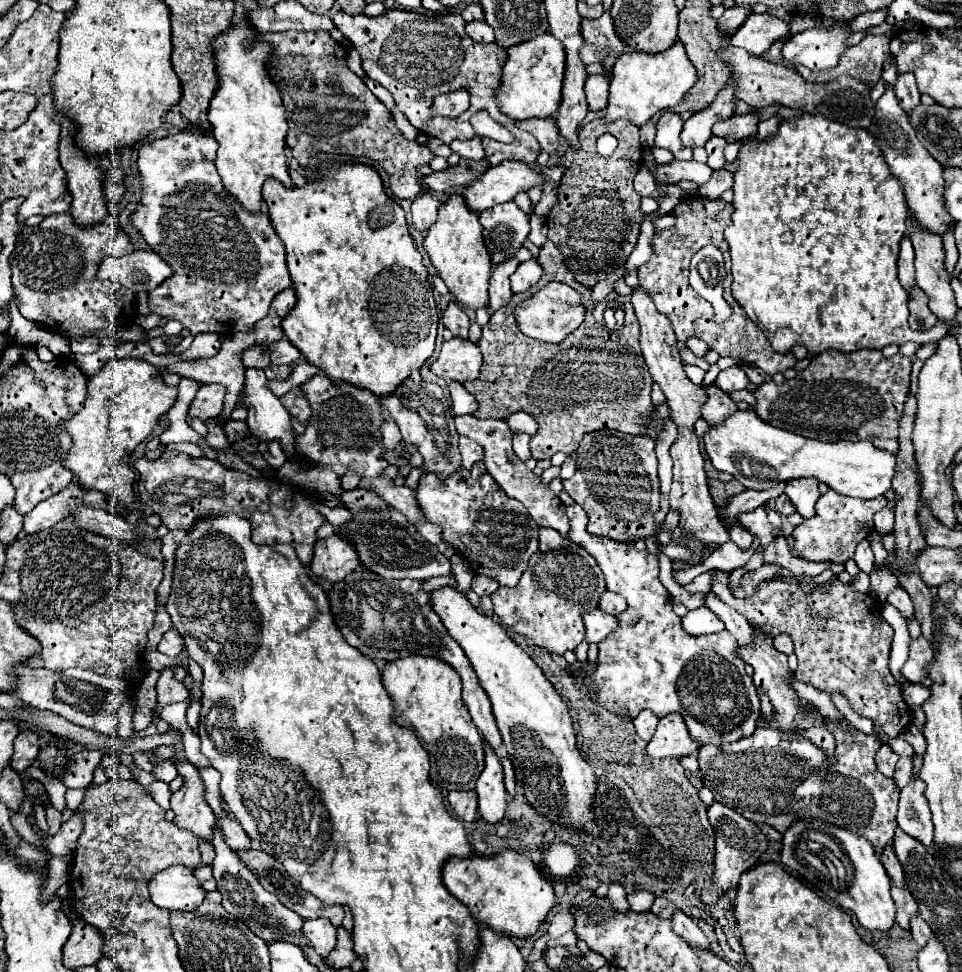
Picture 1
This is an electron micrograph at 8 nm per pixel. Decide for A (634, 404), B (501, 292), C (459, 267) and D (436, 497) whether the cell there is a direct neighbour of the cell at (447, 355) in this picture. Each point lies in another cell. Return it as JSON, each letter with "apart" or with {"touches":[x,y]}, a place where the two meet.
{"A":{"touches":[481,364]},"B":"apart","C":"apart","D":"apart"}

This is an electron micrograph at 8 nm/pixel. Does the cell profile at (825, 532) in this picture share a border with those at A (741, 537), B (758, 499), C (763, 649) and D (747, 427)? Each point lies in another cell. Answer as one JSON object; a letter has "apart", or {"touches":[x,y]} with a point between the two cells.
{"A":"apart","B":"apart","C":"apart","D":{"touches":[853,496]}}

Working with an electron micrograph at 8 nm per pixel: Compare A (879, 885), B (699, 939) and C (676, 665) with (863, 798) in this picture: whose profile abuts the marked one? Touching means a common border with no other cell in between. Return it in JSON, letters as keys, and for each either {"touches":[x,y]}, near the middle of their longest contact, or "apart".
{"A":{"touches":[839,827]},"B":"apart","C":{"touches":[734,741]}}

